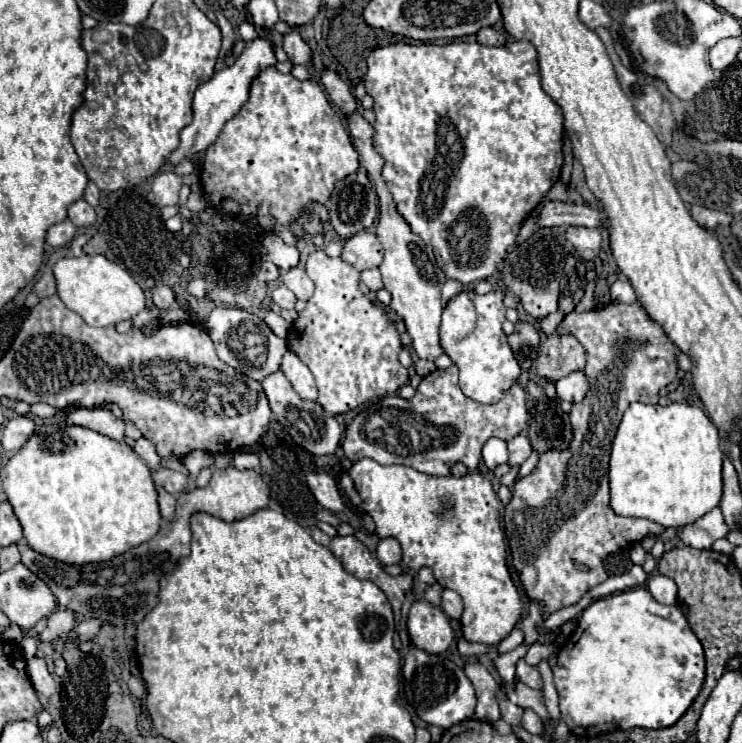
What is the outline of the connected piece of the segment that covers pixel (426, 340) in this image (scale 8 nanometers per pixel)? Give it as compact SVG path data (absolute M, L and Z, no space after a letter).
M360 112L348 118L348 128L352 136L352 144L358 150L358 154L364 160L364 168L368 172L368 178L372 180L376 194L380 198L380 214L378 214L378 226L376 226L376 236L384 246L384 260L380 264L382 272L382 282L384 288L392 294L390 308L402 316L406 322L406 330L412 338L412 348L416 350L418 358L426 360L436 360L444 350L440 348L440 338L438 338L438 326L440 326L440 314L442 314L442 300L440 300L440 290L446 282L444 274L438 274L434 254L426 246L426 242L408 228L408 222L396 212L396 204L392 200L392 194L388 192L384 178L380 176L384 168L384 158L376 152L374 148L374 126L368 124Z

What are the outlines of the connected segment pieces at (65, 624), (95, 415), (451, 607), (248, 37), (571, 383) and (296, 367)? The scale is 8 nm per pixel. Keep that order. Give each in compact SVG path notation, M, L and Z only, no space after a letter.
M56 610L50 618L48 618L48 626L44 628L42 634L38 634L38 638L42 642L54 642L60 634L60 630L70 630L74 626L74 612L70 610Z
M76 408L68 414L66 426L84 426L112 440L124 440L124 420L116 418L108 408Z
M444 590L442 592L442 610L452 618L458 620L462 616L462 600L454 590Z
M249 21L241 23L238 28L238 35L245 42L250 42L259 37L259 34L255 30L255 26Z
M574 372L556 382L556 392L562 400L580 402L588 392L588 376L584 372Z
M288 350L284 354L280 370L284 372L284 376L290 380L290 384L294 386L294 390L302 398L316 400L316 382L314 382L314 376L312 376L310 368L292 350Z

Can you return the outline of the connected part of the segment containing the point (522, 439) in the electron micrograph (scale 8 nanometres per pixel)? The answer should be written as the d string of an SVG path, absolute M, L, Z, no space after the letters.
M518 434L518 436L514 436L512 440L508 440L508 452L510 452L508 464L510 464L510 466L518 466L518 464L522 464L522 462L530 456L532 446L530 446L530 442L528 442L526 436Z

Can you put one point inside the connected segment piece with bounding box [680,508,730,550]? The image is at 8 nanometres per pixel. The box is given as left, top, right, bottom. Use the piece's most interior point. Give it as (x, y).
(701, 534)

